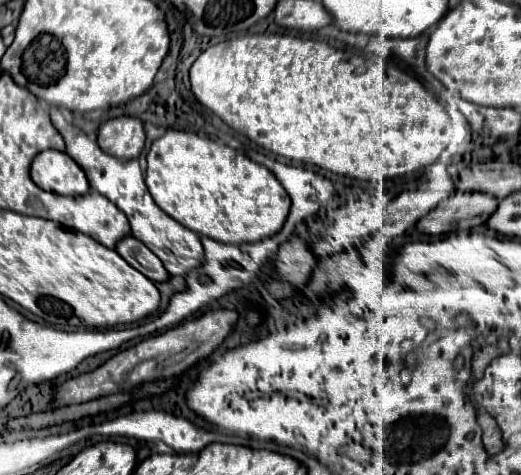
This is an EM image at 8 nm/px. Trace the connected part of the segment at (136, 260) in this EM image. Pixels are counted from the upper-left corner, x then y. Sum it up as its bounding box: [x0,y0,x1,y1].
[116,235,168,283]

